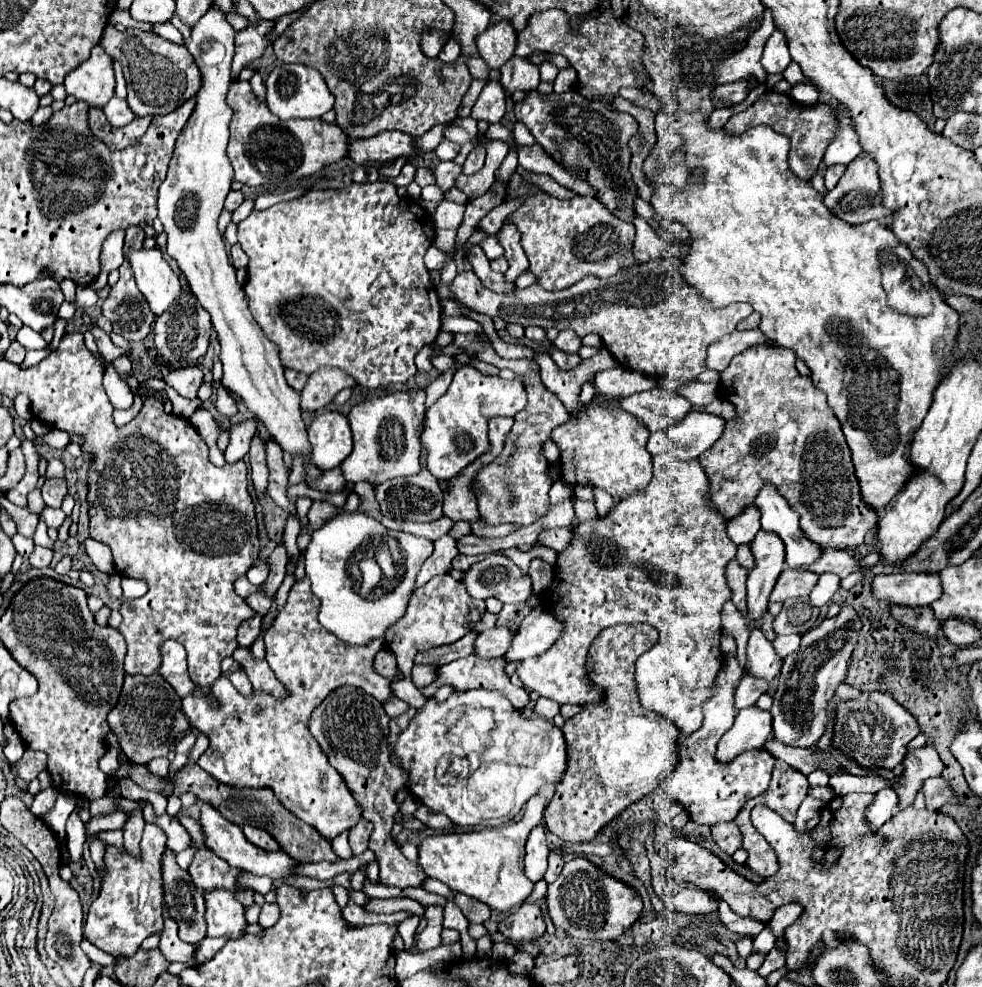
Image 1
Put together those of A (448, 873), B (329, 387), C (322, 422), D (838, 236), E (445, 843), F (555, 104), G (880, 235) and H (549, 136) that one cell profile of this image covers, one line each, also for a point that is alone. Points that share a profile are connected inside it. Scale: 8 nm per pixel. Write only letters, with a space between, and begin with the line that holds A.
A E
B
C
D G
F H

